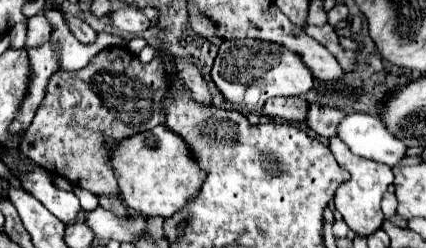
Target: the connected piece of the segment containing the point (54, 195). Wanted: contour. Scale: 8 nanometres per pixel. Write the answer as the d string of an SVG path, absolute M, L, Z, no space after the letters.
M38 167L38 173L30 173L30 177L22 177L22 185L64 225L72 223L80 213L78 197L72 191L58 189L50 177L46 177L46 169Z

